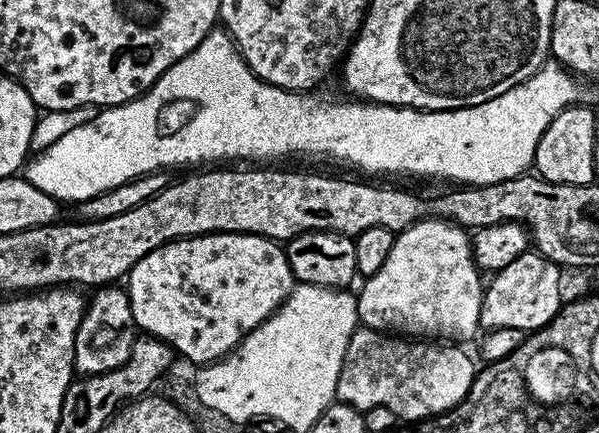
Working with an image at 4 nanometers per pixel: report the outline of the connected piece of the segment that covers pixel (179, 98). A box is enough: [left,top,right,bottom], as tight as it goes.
[24,29,582,205]

